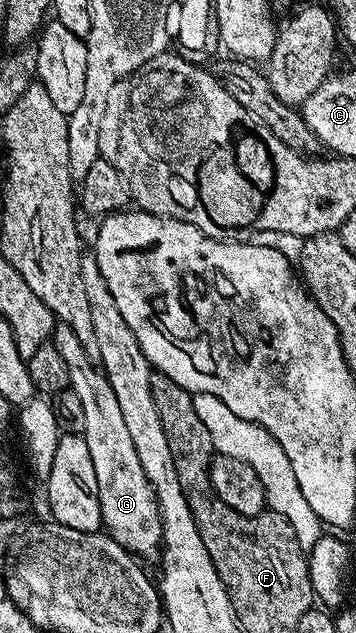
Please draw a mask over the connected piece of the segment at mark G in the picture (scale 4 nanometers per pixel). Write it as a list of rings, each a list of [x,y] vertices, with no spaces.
[[[58,325],[51,335],[51,344],[59,356],[63,356],[69,373],[69,385],[83,404],[83,436],[91,451],[91,464],[95,464],[95,476],[99,480],[99,504],[104,529],[110,538],[138,559],[156,559],[162,547],[161,510],[157,507],[157,497],[139,464],[135,446],[131,444],[123,412],[119,412],[119,400],[115,400],[111,384],[91,361],[83,344],[79,344],[79,336],[75,336],[69,326]]]

